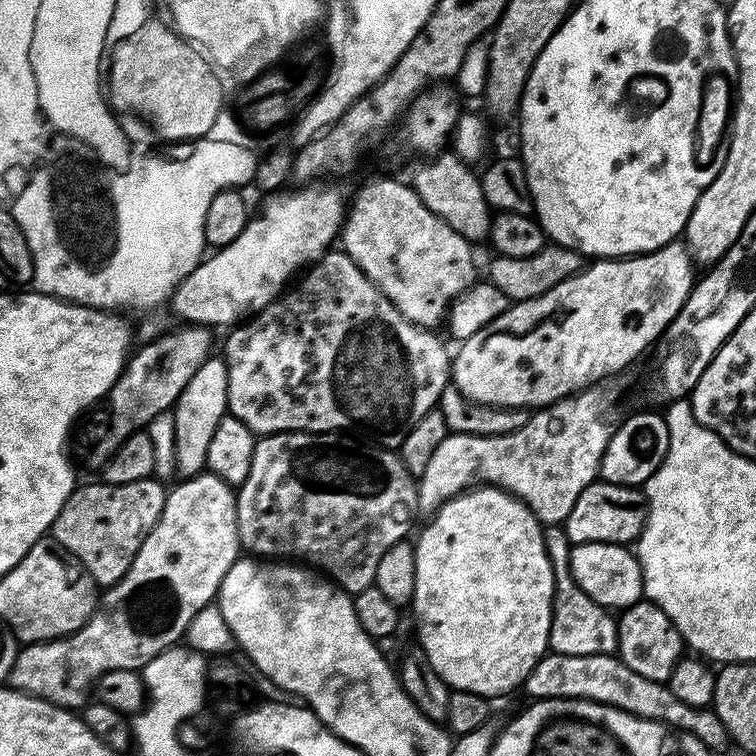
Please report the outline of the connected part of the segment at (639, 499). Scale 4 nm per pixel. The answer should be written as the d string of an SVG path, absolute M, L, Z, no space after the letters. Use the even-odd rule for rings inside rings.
M597 482L586 486L574 502L574 510L564 519L563 527L572 545L602 542L603 544L631 545L639 540L648 517L648 502L639 487L627 488L621 484Z

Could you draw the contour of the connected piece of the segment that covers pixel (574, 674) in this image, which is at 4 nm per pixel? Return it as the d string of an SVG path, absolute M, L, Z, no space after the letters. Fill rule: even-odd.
M549 651L536 663L534 670L530 670L522 692L532 700L593 700L608 704L643 720L657 720L660 724L697 736L709 750L720 748L724 743L727 745L730 740L726 726L722 726L722 718L718 718L711 707L686 706L665 681L642 678L642 674L630 670L630 666L622 663L616 654L558 654Z

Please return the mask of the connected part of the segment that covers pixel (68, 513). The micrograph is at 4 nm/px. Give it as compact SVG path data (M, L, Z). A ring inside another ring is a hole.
M156 478L125 484L84 484L73 488L50 529L51 539L58 541L94 578L97 586L117 584L130 570L146 534L154 530L164 509L166 488Z

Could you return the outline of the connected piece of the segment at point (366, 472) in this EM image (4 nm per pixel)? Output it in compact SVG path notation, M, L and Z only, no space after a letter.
M339 431L334 432L275 432L272 436L262 436L257 439L254 446L254 454L250 462L250 474L246 474L246 478L238 485L236 492L236 513L238 514L238 538L240 539L241 549L245 553L251 554L256 558L287 558L292 562L303 562L305 565L311 566L313 569L319 570L321 573L327 574L339 587L343 588L349 594L355 594L373 587L376 582L376 575L378 574L378 562L382 562L382 554L386 554L386 550L390 550L390 546L394 546L398 541L405 539L409 534L408 527L412 524L412 519L418 516L418 480L412 475L410 469L404 465L403 460L395 451L392 452L391 447L380 446L384 448L375 448L372 444L363 444L360 440L355 440L354 437L348 436L352 434L341 434Z

